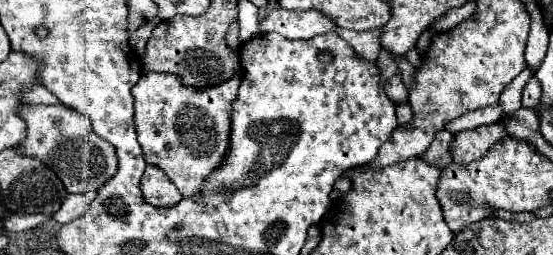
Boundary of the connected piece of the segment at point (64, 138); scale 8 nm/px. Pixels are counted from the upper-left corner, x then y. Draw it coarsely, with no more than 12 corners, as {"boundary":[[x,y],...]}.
{"boundary":[[23,105],[21,151],[69,193],[97,193],[117,155],[65,105]]}

